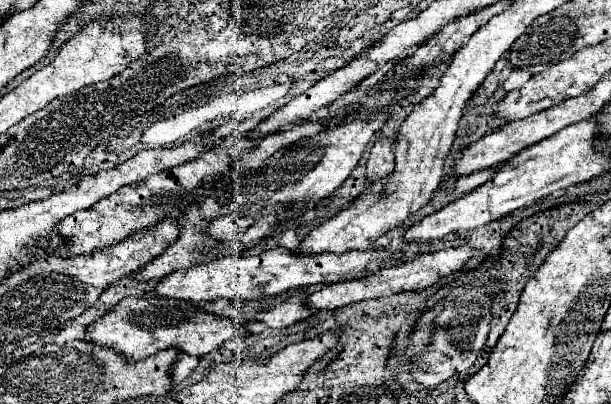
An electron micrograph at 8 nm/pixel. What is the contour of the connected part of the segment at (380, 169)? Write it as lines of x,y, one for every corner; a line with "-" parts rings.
378,138
370,150
370,158
366,164
366,178
370,182
386,178
394,168
394,156
392,156
392,140
390,138

